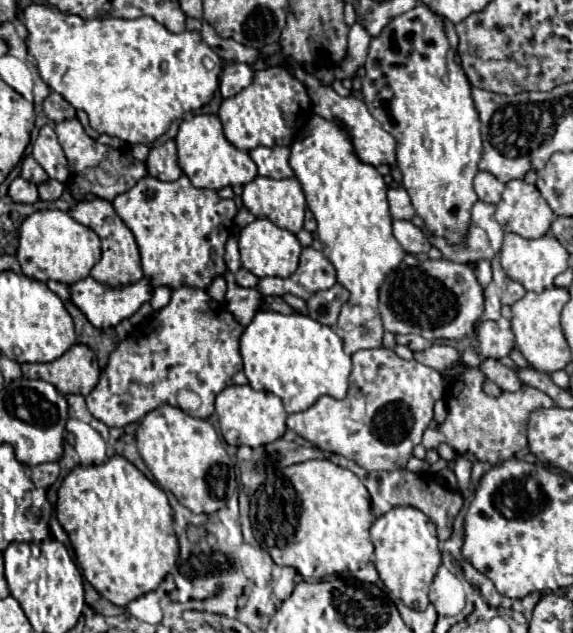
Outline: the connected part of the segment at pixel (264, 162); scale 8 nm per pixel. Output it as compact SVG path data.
M256 147L250 151L258 167L258 175L272 177L272 179L286 179L292 177L294 171L288 165L290 149L288 147Z

